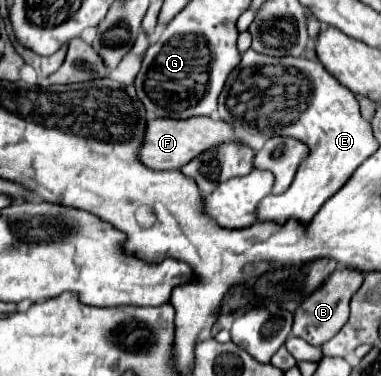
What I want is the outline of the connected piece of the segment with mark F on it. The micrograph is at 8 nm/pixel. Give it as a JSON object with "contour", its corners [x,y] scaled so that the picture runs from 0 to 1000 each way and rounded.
{"contour":[[[509,309],[488,319],[462,319],[462,314],[404,314],[388,319],[383,351],[378,351],[378,378],[367,388],[367,431],[388,441],[394,452],[467,452],[535,399],[551,399],[583,378],[619,372],[609,340],[583,324],[562,319],[546,309]]]}

